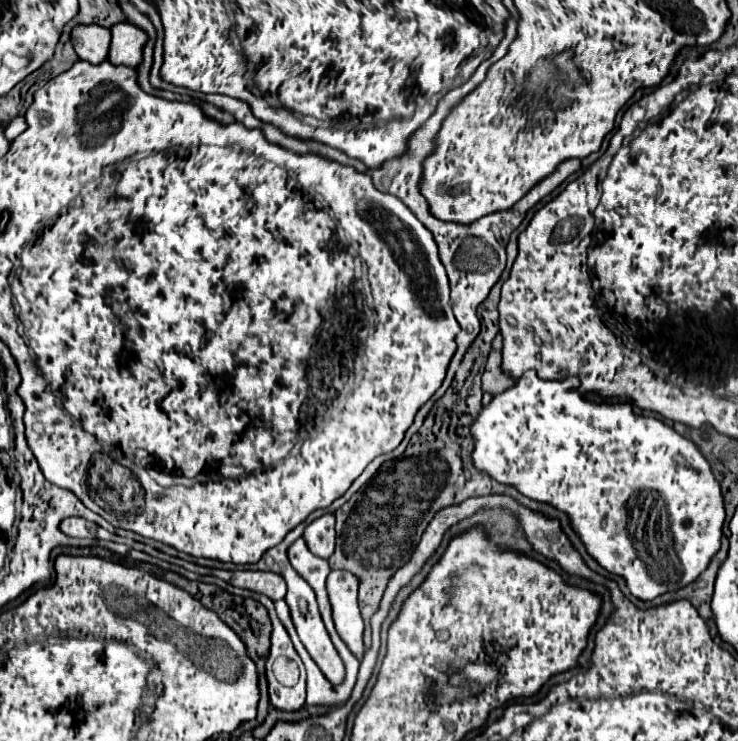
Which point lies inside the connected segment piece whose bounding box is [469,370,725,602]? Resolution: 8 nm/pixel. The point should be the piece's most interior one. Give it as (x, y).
(659, 527)

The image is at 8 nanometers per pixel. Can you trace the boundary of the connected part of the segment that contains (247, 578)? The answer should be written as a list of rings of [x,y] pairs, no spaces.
[[[237,570],[237,572],[233,572],[229,582],[237,588],[247,588],[247,590],[265,594],[271,600],[281,600],[281,598],[285,598],[285,592],[287,592],[285,580],[279,574],[273,574],[273,572]]]

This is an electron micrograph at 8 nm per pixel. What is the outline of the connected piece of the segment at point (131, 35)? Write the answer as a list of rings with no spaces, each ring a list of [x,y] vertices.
[[[123,22],[115,24],[111,28],[111,50],[109,50],[109,62],[111,64],[123,64],[123,66],[133,66],[137,68],[143,60],[143,46],[147,44],[147,34],[145,30],[137,28],[135,24]]]

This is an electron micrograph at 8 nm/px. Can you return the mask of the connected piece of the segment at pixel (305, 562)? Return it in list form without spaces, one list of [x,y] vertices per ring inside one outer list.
[[[303,538],[295,540],[295,542],[289,546],[287,556],[289,556],[291,566],[309,566],[309,570],[325,570],[325,580],[327,580],[327,574],[329,574],[329,564],[327,564],[327,560],[323,560],[323,558],[311,554]]]

